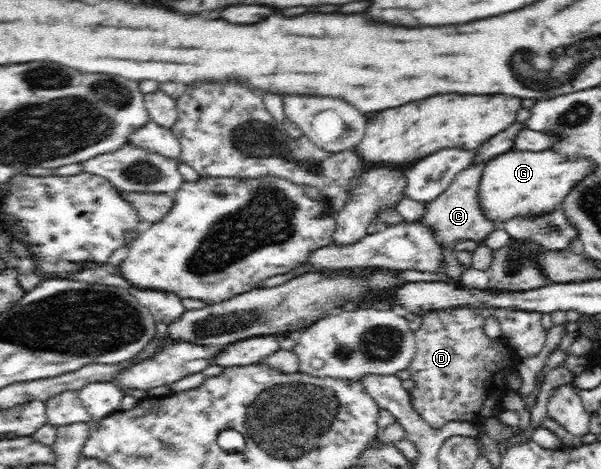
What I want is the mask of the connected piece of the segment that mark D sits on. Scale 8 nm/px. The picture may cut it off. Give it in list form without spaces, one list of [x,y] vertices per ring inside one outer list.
[[[456,307],[452,311],[430,311],[422,316],[422,325],[413,331],[416,353],[407,368],[414,386],[409,390],[411,404],[419,416],[434,429],[451,421],[464,421],[478,426],[482,418],[496,418],[502,411],[502,397],[511,391],[508,377],[517,372],[520,357],[504,339],[486,336],[485,314],[480,308]]]

